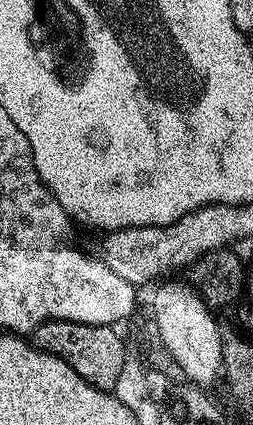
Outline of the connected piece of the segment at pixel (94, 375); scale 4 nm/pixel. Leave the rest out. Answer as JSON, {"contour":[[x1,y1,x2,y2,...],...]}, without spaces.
{"contour":[[48,320,40,324,32,332,34,345,44,352,60,356,76,376,88,380,96,388,107,392,113,391,116,380,120,380,120,372,128,357,126,346,117,334,114,326,97,326,96,324,80,324,72,320]]}

